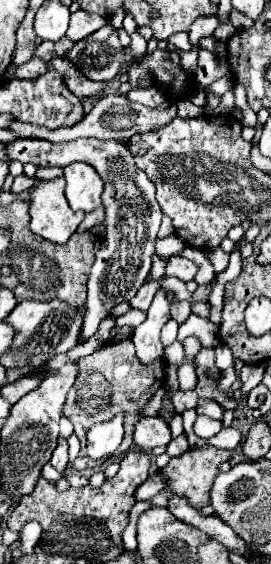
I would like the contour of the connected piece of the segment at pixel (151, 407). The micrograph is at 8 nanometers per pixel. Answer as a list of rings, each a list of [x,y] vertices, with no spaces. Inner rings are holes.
[[[164,387],[159,388],[156,396],[154,396],[154,400],[150,400],[150,404],[148,404],[148,408],[146,408],[146,416],[158,416],[158,412],[160,412],[162,408],[162,398],[164,394]]]

